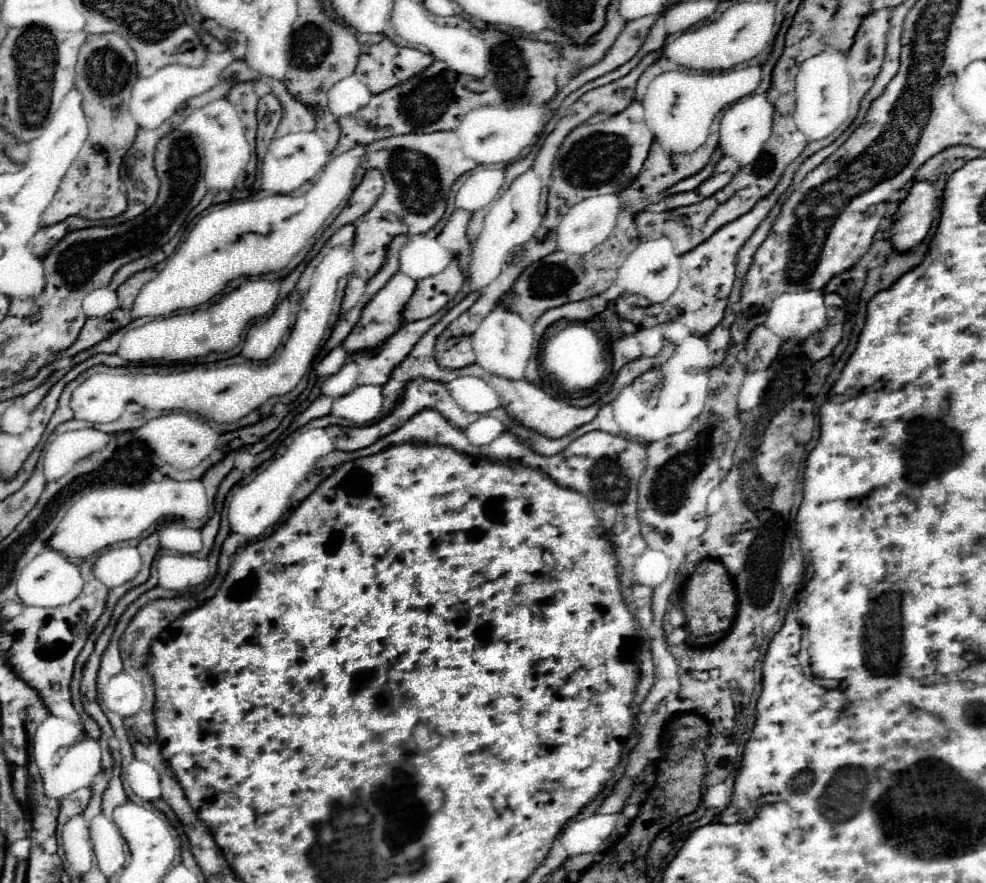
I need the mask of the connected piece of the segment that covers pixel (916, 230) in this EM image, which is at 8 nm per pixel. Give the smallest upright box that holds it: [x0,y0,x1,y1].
[891,182,935,254]

